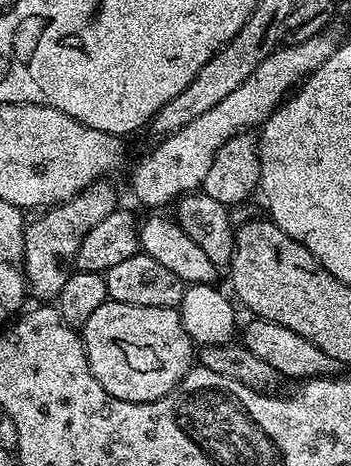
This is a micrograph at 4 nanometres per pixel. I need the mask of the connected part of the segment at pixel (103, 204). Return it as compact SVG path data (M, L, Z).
M99 181L88 185L79 195L73 195L68 201L58 203L52 208L43 210L41 212L42 219L34 219L32 221L30 219L25 224L22 273L25 276L29 294L31 296L34 294L38 301L57 300L60 289L64 289L64 281L68 281L68 277L72 274L74 258L80 249L80 241L84 241L84 237L88 237L88 232L100 221L104 221L104 217L108 217L108 213L119 210L118 191L112 184L106 182L110 181Z

